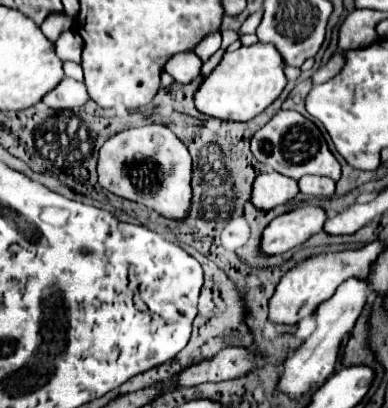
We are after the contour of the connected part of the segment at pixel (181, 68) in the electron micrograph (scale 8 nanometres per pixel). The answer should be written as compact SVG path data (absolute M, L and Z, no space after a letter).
M174 54L164 68L176 82L190 84L196 76L200 76L202 60L196 54Z

